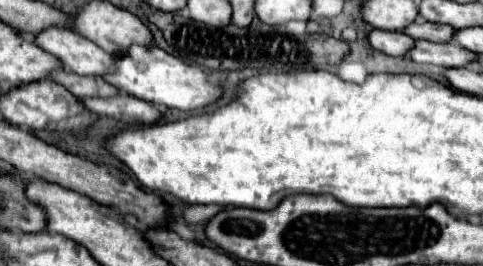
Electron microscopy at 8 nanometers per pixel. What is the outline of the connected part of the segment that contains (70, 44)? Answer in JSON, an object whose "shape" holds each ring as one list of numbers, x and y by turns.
{"shape":[[48,26,30,38,36,46,56,56,64,70,74,74,104,76,112,70,114,56,66,26]]}

